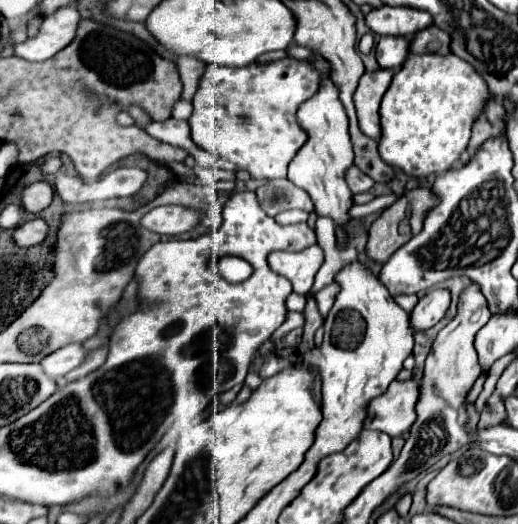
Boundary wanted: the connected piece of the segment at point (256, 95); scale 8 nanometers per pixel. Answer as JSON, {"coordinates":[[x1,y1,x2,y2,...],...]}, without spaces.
{"coordinates":[[284,57,236,69,208,65,194,95,192,141,206,149,220,169,246,169,254,179,282,179,288,163,308,141,296,119,298,105,314,97,318,87,320,73,306,59]]}

